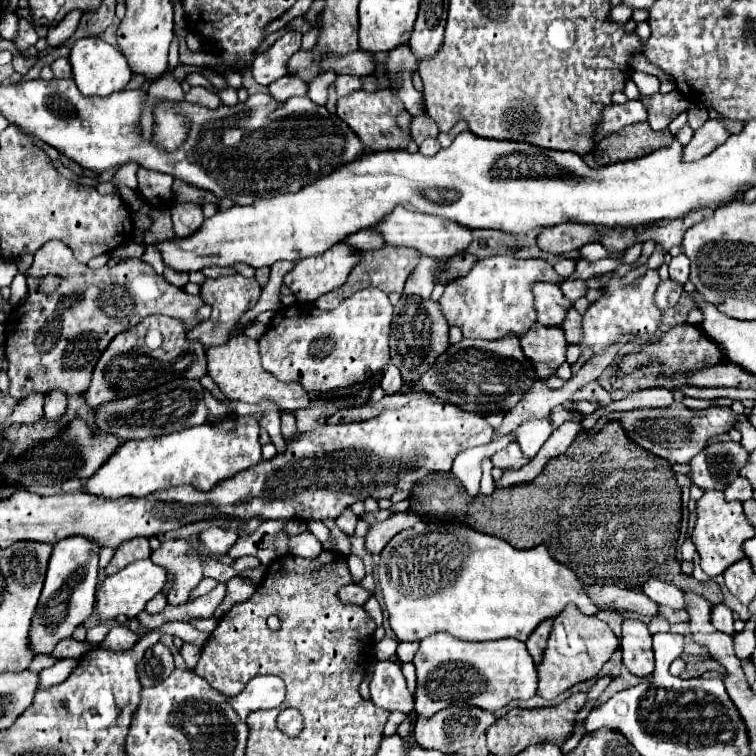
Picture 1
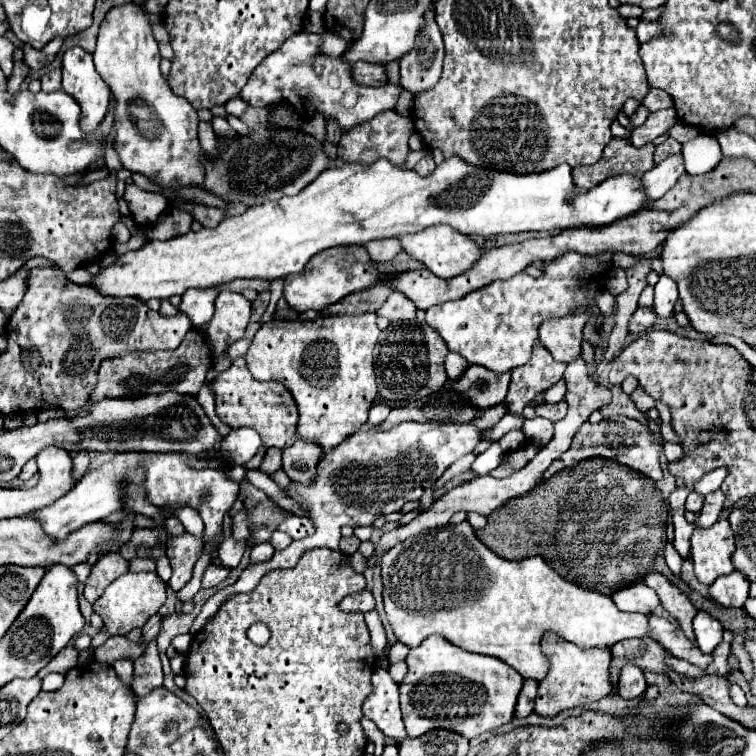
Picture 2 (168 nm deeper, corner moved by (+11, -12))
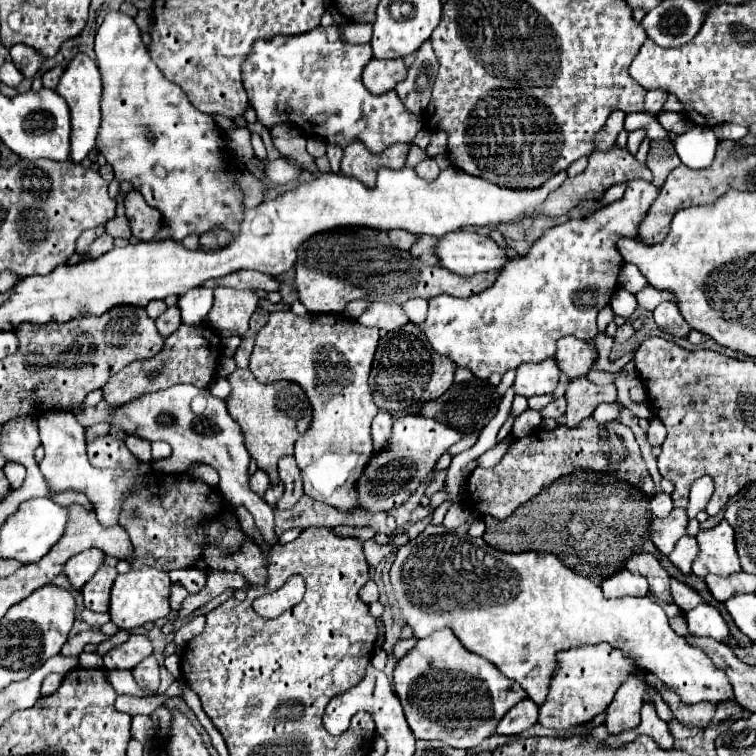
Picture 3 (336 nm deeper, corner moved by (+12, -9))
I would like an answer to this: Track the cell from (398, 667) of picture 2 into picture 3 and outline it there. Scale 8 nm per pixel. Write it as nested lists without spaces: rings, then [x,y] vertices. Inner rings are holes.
[[[412,637],[412,639],[400,639],[400,641],[394,645],[394,653],[392,653],[392,655],[394,655],[394,661],[398,663],[414,645],[416,645],[416,639],[414,639],[414,637]]]

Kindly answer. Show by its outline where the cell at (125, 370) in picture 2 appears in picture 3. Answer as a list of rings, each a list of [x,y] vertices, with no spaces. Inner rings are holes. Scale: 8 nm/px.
[[[180,325],[180,329],[166,339],[164,349],[156,357],[144,359],[144,361],[132,361],[122,371],[114,373],[102,387],[104,401],[108,405],[124,405],[124,401],[132,401],[144,393],[162,391],[178,383],[192,383],[196,387],[208,387],[208,383],[214,379],[218,357],[220,357],[220,337],[214,329],[210,329],[208,325],[206,327]]]

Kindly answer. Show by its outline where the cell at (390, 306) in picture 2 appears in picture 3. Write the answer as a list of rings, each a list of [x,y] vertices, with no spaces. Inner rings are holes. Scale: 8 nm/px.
[[[374,301],[370,303],[370,307],[358,317],[360,325],[368,325],[368,327],[378,327],[384,331],[396,331],[402,325],[406,325],[410,319],[404,313],[402,305],[398,303],[380,303]]]

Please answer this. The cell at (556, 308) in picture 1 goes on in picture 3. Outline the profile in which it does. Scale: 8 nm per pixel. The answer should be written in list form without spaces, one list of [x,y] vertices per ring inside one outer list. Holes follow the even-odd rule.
[[[562,337],[556,341],[556,363],[558,367],[570,377],[576,379],[584,373],[588,373],[588,369],[592,367],[592,363],[596,361],[596,351],[586,345],[586,341],[576,339],[576,337]]]

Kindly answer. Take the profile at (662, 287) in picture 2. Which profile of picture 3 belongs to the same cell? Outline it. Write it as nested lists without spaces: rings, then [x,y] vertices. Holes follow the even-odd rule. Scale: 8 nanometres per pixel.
[[[662,301],[656,309],[653,310],[654,321],[656,325],[676,337],[686,337],[690,331],[690,325],[686,323],[686,319],[680,315],[678,307],[674,301]]]

